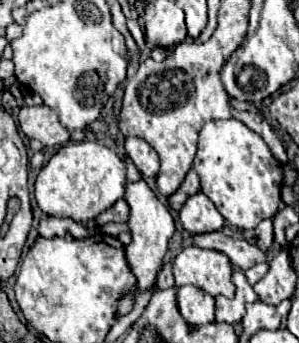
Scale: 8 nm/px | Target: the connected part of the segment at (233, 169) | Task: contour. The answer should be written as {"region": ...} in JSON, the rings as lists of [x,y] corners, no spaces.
{"region":[[[237,119],[203,125],[193,167],[201,179],[201,191],[215,203],[231,227],[253,229],[259,221],[271,219],[281,207],[281,163],[271,155],[265,141]]]}

